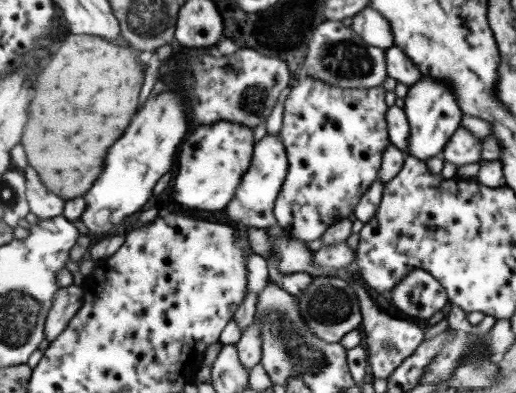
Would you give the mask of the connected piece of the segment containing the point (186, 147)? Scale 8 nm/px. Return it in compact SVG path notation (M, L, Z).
M223 120L194 128L182 144L178 157L179 177L175 179L175 187L170 185L169 188L174 199L177 203L211 213L225 210L252 167L255 147L255 131L243 124Z

